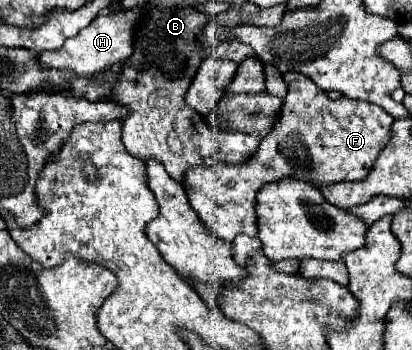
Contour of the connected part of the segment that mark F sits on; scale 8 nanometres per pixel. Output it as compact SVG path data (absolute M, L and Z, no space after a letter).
M299 72L283 74L289 92L283 100L277 126L263 138L255 156L245 164L195 166L187 174L187 194L201 222L223 240L237 234L257 236L257 192L267 182L299 178L315 188L343 181L360 181L391 140L393 118L377 104L365 100L331 100L311 78Z

